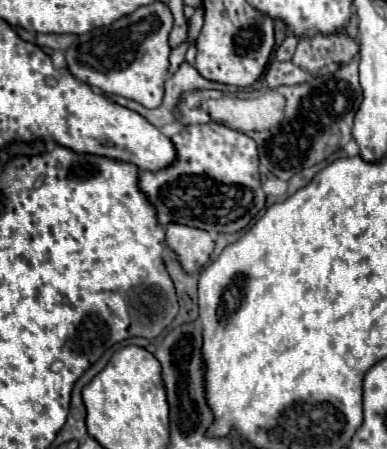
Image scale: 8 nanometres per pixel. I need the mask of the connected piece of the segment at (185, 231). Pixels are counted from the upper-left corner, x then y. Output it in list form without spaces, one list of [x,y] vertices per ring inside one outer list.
[[[168,225],[166,243],[178,253],[180,263],[188,273],[204,267],[210,259],[210,253],[214,251],[212,235],[188,225]]]

